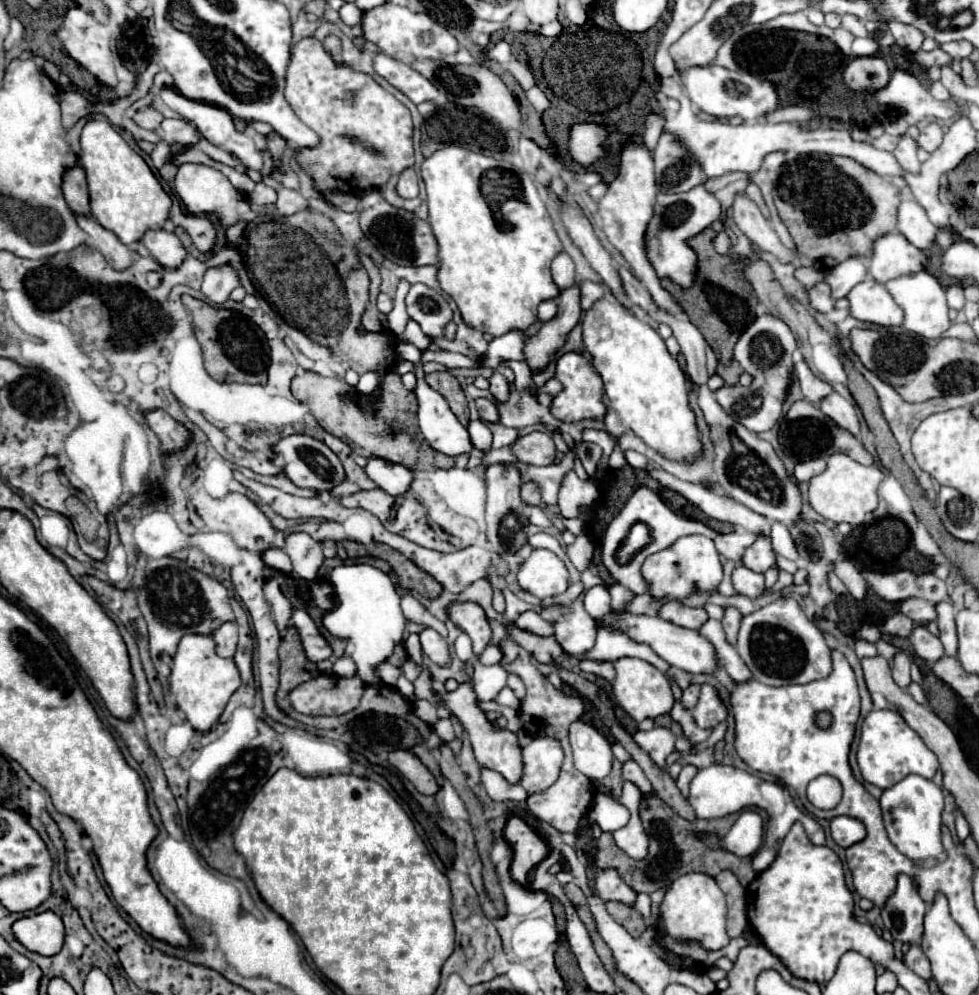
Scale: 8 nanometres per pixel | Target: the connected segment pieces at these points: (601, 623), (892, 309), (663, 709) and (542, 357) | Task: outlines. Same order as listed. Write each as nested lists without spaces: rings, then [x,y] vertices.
[[[609,609],[603,617],[599,617],[595,621],[597,627],[603,629],[613,629],[619,633],[625,633],[627,637],[631,637],[635,643],[647,643],[663,661],[667,661],[673,667],[685,669],[689,673],[711,673],[717,665],[717,657],[715,657],[715,649],[713,645],[703,639],[697,631],[693,629],[685,629],[685,627],[677,627],[661,617],[649,617],[649,615],[635,615],[629,609]]]
[[[867,279],[859,283],[849,295],[851,303],[851,315],[859,321],[867,321],[881,327],[901,325],[903,323],[903,309],[895,305],[895,299],[891,293],[887,293],[883,283],[877,283],[875,279]]]
[[[621,657],[615,663],[615,671],[617,671],[617,679],[613,681],[613,693],[617,703],[639,723],[647,717],[655,719],[659,715],[665,715],[671,711],[673,707],[673,693],[671,693],[671,685],[667,681],[667,677],[653,667],[647,661],[641,659],[631,659],[631,657]]]
[[[573,285],[559,295],[559,311],[557,315],[543,323],[541,329],[525,341],[525,361],[531,373],[543,371],[553,355],[565,345],[567,335],[579,323],[581,305],[579,305],[579,287]]]

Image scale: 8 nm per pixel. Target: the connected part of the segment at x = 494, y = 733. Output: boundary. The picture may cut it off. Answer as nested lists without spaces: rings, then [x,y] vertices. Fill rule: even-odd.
[[[462,683],[460,685],[461,687],[457,691],[453,691],[453,693],[441,693],[439,701],[445,703],[445,707],[467,729],[477,763],[481,767],[485,767],[485,769],[493,769],[493,771],[501,773],[511,785],[517,785],[521,781],[521,775],[523,775],[523,759],[521,759],[521,749],[517,747],[515,733],[511,733],[509,729],[495,729],[495,725],[489,719],[485,719],[485,713],[477,707],[477,695],[475,695],[471,683]]]

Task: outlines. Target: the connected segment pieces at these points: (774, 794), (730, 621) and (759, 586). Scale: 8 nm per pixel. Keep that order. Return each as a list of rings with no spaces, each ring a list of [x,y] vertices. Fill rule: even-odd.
[[[713,763],[705,769],[699,769],[689,785],[687,801],[695,809],[695,815],[703,817],[703,819],[723,817],[723,815],[741,811],[743,807],[761,807],[769,813],[769,823],[767,823],[767,831],[765,831],[765,845],[753,855],[753,869],[757,873],[761,873],[763,869],[767,869],[773,863],[781,839],[789,833],[789,829],[795,821],[803,823],[803,827],[807,829],[807,837],[811,839],[813,845],[825,845],[825,833],[823,833],[821,825],[817,823],[817,819],[799,811],[799,807],[793,803],[793,799],[785,787],[775,785],[775,783],[767,783],[767,781],[763,781],[763,779],[743,771],[743,769],[737,769],[737,767]]]
[[[725,607],[725,615],[721,619],[721,625],[725,629],[727,643],[731,643],[731,645],[735,645],[735,641],[737,641],[741,619],[743,619],[743,615],[741,615],[741,611],[737,607]]]
[[[741,561],[735,565],[735,569],[731,573],[731,581],[733,581],[735,591],[745,597],[759,597],[765,593],[763,573],[755,573],[755,571],[747,569]]]

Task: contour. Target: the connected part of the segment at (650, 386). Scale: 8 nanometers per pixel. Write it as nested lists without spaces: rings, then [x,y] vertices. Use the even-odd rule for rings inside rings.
[[[605,297],[583,313],[581,325],[585,355],[601,375],[603,393],[621,423],[667,459],[691,461],[699,453],[701,443],[695,415],[689,407],[687,377],[657,331],[623,305]]]

